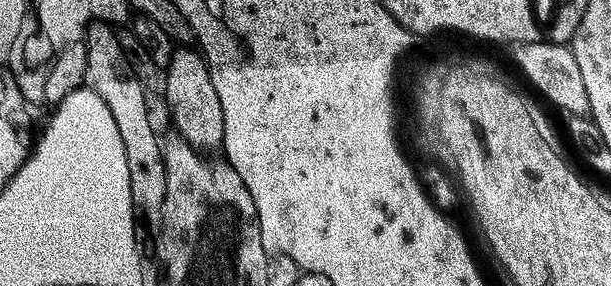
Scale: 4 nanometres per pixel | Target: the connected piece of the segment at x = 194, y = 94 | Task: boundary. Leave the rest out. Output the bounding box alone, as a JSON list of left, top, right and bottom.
[163,47,224,152]

